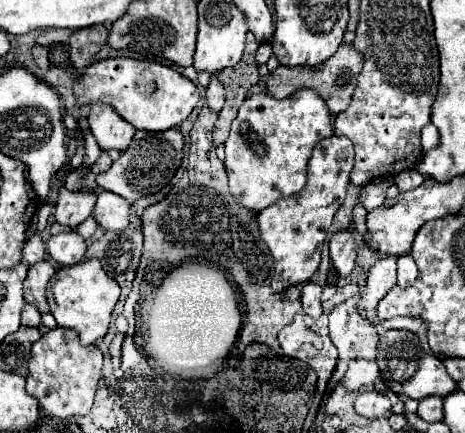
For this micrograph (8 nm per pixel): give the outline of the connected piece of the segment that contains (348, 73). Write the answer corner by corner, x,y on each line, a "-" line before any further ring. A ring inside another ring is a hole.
343,43
335,55
331,55
327,61
323,61
323,65
317,65
315,69
287,69
283,65
279,65
273,73
269,73
267,79
267,93
271,97
277,99
285,99
287,95
293,95
299,89
313,89
327,105
327,109
337,115
341,111
347,109
353,89
357,85
357,77
361,73
361,65
363,65
363,57
359,51
355,51
351,45

